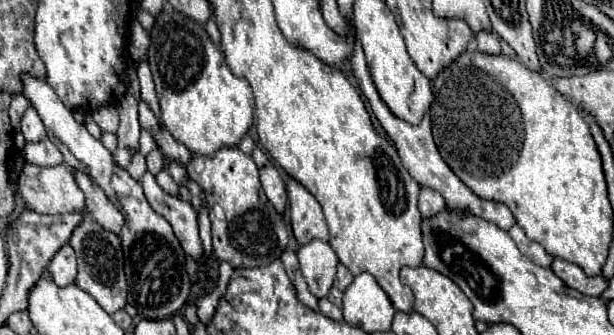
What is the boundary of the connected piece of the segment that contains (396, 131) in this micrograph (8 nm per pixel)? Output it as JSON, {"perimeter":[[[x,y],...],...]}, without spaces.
{"perimeter":[[[359,40],[355,42],[355,52],[353,52],[353,56],[351,56],[351,68],[353,68],[353,74],[355,74],[355,78],[357,78],[357,82],[359,82],[361,90],[363,90],[363,94],[367,96],[367,100],[369,100],[369,104],[371,104],[373,114],[377,116],[377,120],[381,122],[381,126],[385,128],[385,132],[387,132],[389,138],[393,140],[393,144],[395,144],[395,148],[397,148],[397,152],[399,152],[399,156],[401,156],[401,160],[403,160],[403,164],[405,164],[407,172],[409,172],[421,186],[429,186],[429,188],[441,192],[441,194],[445,196],[447,208],[471,210],[473,214],[477,214],[477,216],[481,216],[481,218],[485,218],[485,220],[497,224],[501,230],[509,230],[509,228],[515,224],[515,218],[513,218],[511,210],[509,210],[505,204],[479,198],[477,194],[473,194],[473,192],[453,174],[453,170],[445,164],[445,160],[441,158],[441,154],[439,154],[439,150],[437,150],[437,146],[435,146],[435,142],[433,142],[431,122],[429,122],[427,116],[421,120],[421,124],[411,126],[411,124],[399,120],[397,116],[393,116],[393,114],[389,112],[389,108],[383,104],[383,100],[379,98],[379,94],[377,94],[377,90],[375,90],[375,86],[373,86],[373,80],[371,80],[371,76],[369,76],[367,62],[365,62],[365,54],[363,54],[363,48],[361,48]]]}

